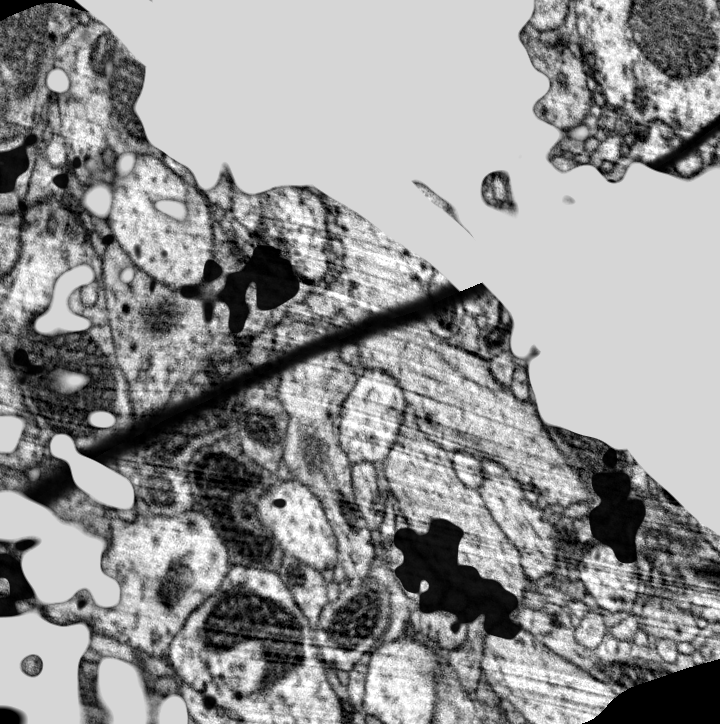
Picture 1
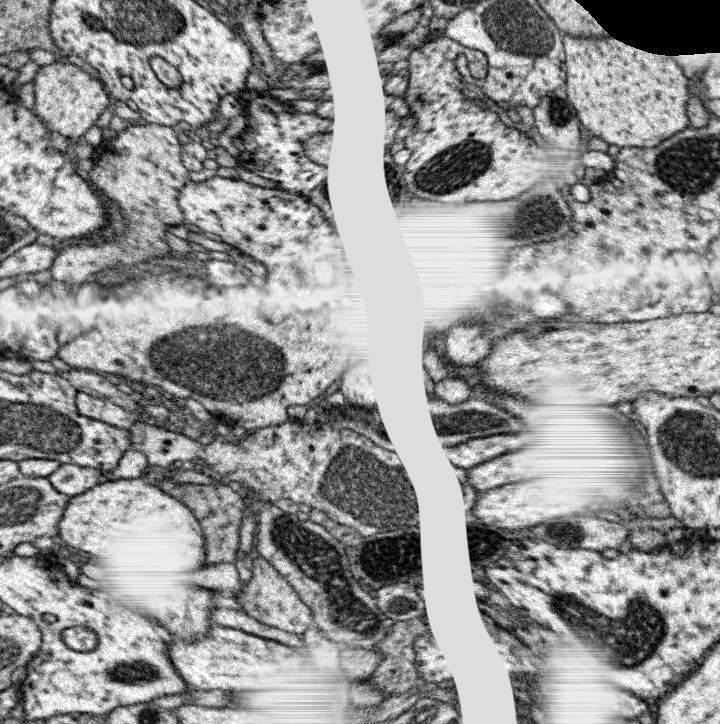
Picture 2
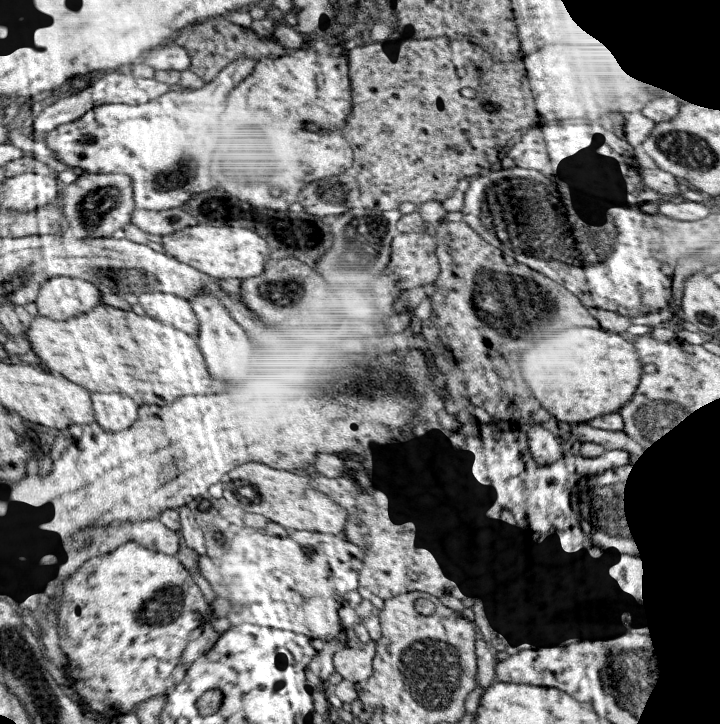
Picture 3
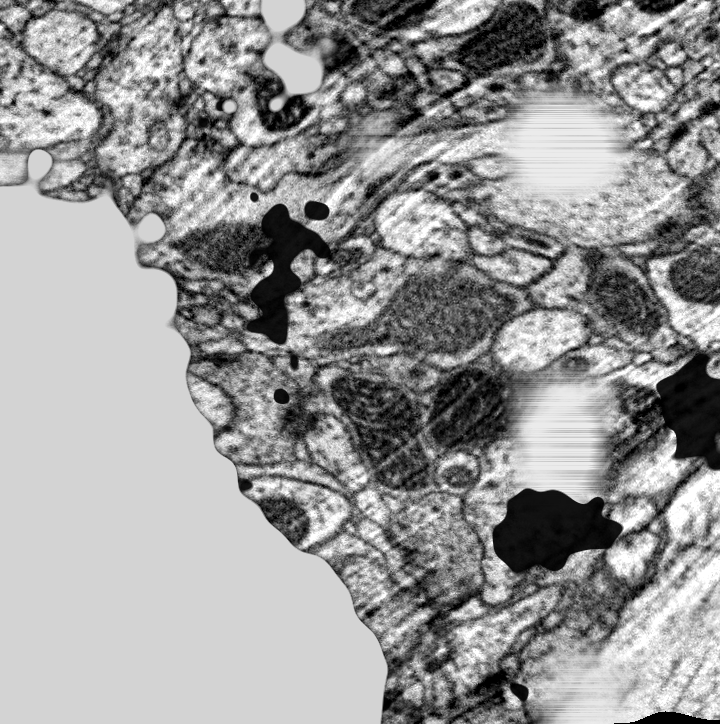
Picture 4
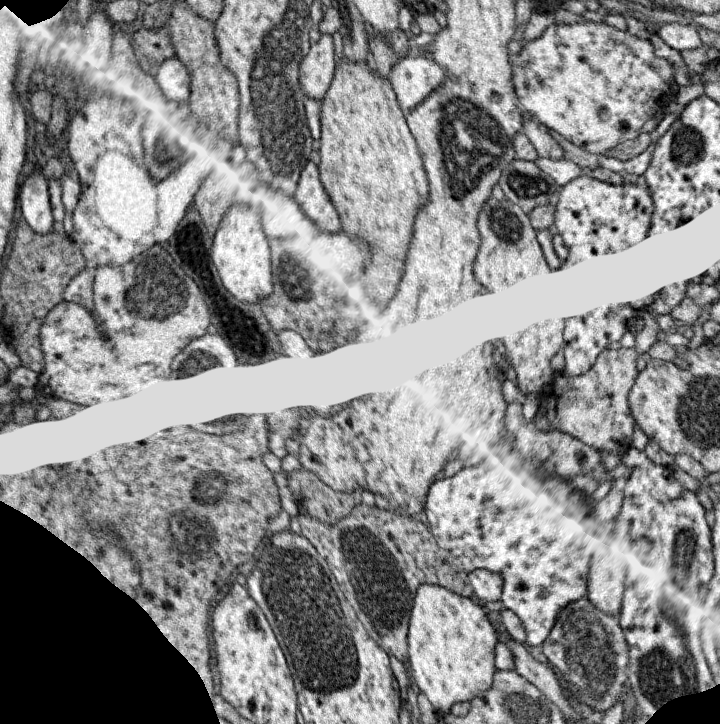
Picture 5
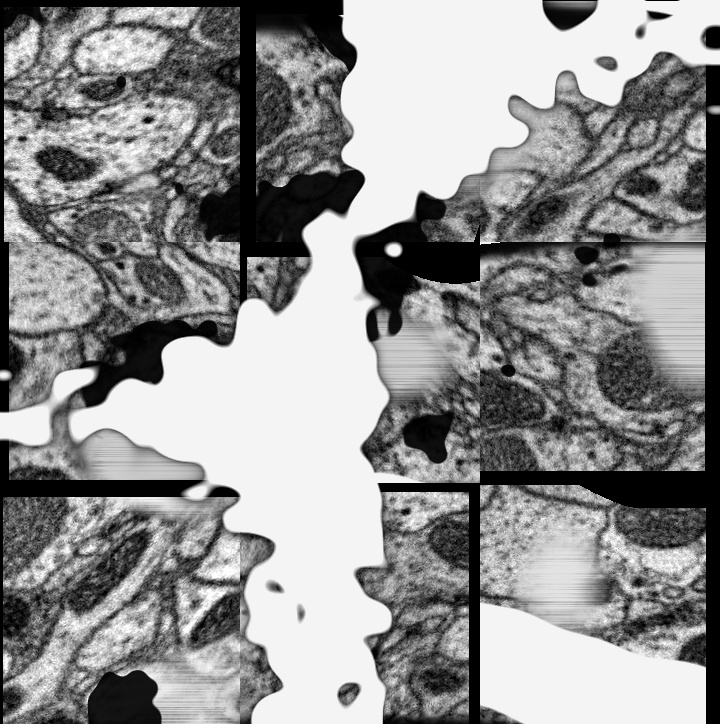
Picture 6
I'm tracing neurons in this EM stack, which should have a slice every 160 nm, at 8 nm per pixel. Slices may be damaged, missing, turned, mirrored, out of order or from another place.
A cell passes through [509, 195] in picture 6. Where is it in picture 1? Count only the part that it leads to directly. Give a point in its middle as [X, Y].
[399, 687]

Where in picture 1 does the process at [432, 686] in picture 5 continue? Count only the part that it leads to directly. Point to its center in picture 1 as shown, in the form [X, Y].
[165, 227]

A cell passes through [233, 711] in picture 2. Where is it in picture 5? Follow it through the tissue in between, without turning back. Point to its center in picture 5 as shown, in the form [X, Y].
[256, 675]

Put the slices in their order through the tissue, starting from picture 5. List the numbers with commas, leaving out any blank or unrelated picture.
5, 3, 1, 4, 2, 6

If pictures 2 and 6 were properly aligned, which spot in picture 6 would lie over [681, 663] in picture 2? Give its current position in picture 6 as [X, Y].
[19, 175]

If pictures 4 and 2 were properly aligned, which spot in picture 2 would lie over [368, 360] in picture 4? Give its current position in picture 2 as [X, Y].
[310, 512]

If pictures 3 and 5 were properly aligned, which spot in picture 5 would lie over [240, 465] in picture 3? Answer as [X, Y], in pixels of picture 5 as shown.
[485, 234]

